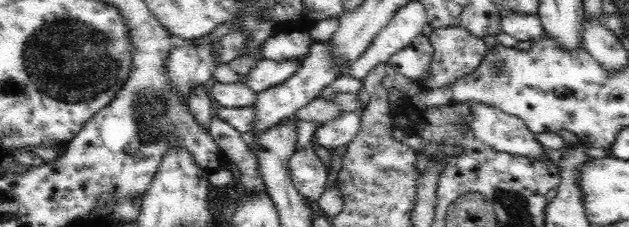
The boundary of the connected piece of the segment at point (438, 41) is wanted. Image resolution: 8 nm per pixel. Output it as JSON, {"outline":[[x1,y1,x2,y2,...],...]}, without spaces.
{"outline":[[461,27,435,29,429,38,434,55,427,90,450,87,461,76,473,72,488,50,482,38]]}

